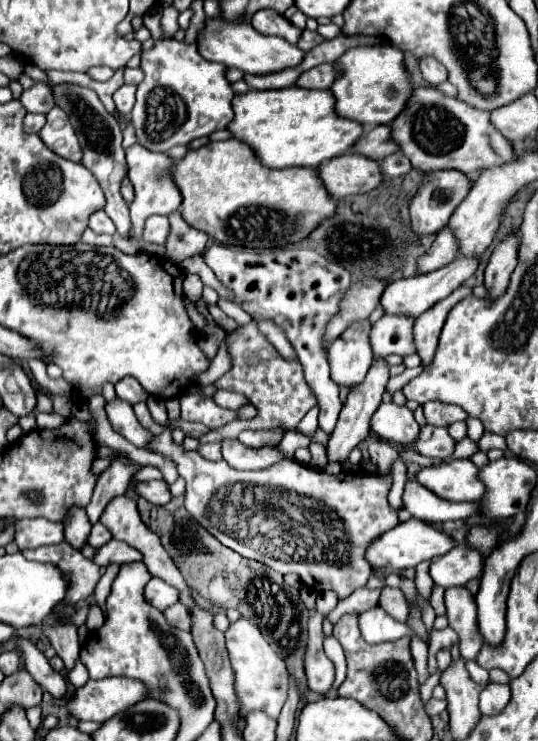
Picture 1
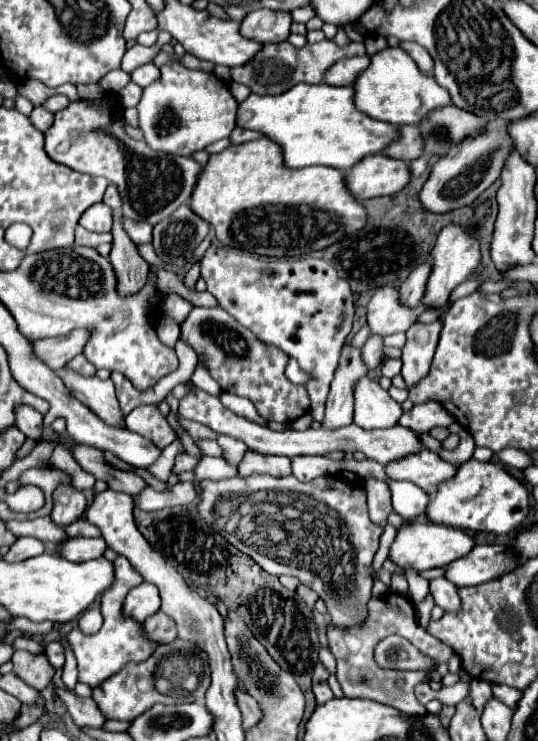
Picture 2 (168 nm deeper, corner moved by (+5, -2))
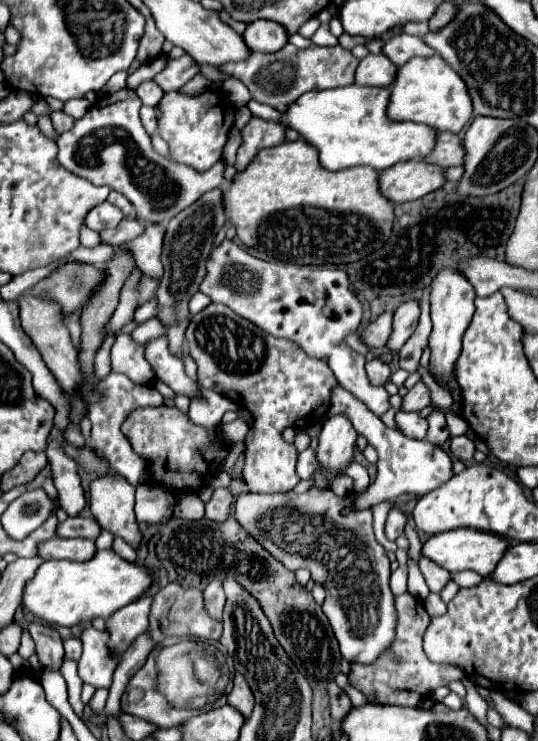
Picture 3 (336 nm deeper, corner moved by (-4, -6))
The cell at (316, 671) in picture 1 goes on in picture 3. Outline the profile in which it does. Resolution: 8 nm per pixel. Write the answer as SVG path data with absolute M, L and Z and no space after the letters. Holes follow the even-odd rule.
M336 682L328 684L328 694L330 694L330 714L336 722L340 722L348 714L348 710L352 708L350 698L342 692L342 688L338 688Z

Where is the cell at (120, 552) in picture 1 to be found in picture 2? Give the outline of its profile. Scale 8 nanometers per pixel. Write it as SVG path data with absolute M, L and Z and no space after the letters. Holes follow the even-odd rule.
M67 538L55 546L57 554L71 562L85 562L103 556L107 544L103 538Z

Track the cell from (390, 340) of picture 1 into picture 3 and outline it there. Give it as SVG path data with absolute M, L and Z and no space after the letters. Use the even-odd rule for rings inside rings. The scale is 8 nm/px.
M378 358L366 362L366 372L368 372L368 378L372 384L384 384L388 378L390 378L390 366L380 362Z

